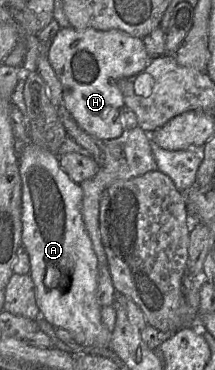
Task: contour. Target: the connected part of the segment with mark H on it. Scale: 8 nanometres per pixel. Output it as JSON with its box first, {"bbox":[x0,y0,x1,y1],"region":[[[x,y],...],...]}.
{"bbox":[48,26,150,141],"region":[[[69,26],[60,28],[55,35],[48,58],[61,82],[65,106],[77,124],[102,141],[120,137],[124,132],[120,112],[125,102],[118,81],[135,76],[147,67],[150,56],[143,39],[116,29],[79,30]]]}

